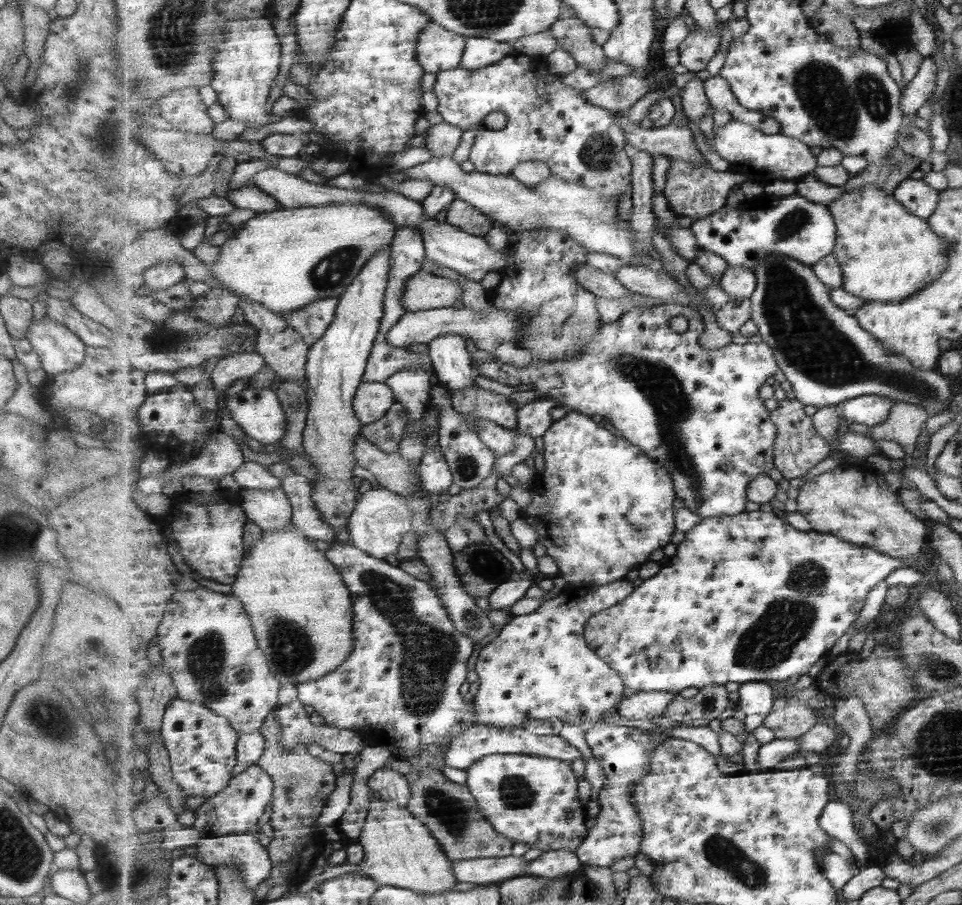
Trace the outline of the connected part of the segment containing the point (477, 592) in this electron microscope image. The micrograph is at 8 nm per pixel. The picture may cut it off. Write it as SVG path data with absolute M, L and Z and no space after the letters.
M470 542L463 550L452 553L454 554L454 569L459 575L461 584L473 597L489 598L500 584L515 573L511 562L491 543Z

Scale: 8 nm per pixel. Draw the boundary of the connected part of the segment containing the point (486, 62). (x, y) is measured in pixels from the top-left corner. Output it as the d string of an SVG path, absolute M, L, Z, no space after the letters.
M468 37L461 67L467 70L485 68L515 52L517 50L513 42L503 43L487 37Z

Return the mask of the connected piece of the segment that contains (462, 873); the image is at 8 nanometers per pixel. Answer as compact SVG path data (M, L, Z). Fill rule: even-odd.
M523 856L507 858L477 858L453 862L453 872L461 883L475 883L479 886L501 884L527 875L529 862Z

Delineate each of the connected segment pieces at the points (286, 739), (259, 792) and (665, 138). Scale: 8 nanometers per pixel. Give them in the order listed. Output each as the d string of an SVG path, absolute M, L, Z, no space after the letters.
M301 701L280 705L277 709L284 749L291 750L299 745L308 746L317 743L325 750L342 755L363 752L365 742L359 732L346 728L333 728L326 724L313 724L311 714L305 712L305 706Z
M259 764L249 765L245 771L233 777L215 798L207 800L195 810L197 820L192 827L205 836L247 834L261 820L265 808L272 803L274 782L271 775Z
M615 111L615 121L624 130L630 151L647 150L653 156L666 155L700 165L707 163L693 143L693 131L688 124L669 124L650 127L646 123L633 124L624 111Z

